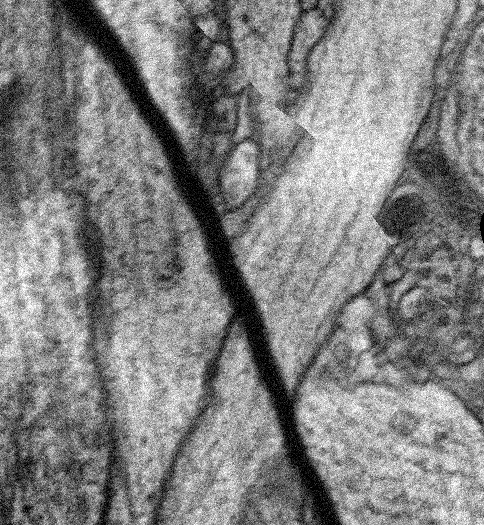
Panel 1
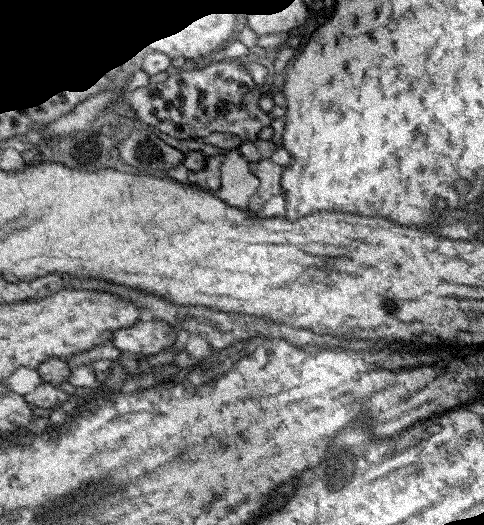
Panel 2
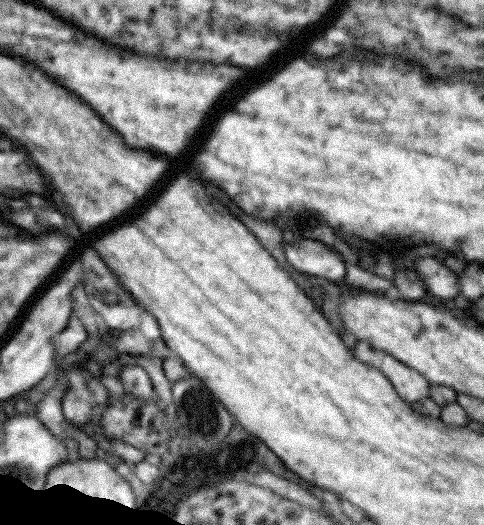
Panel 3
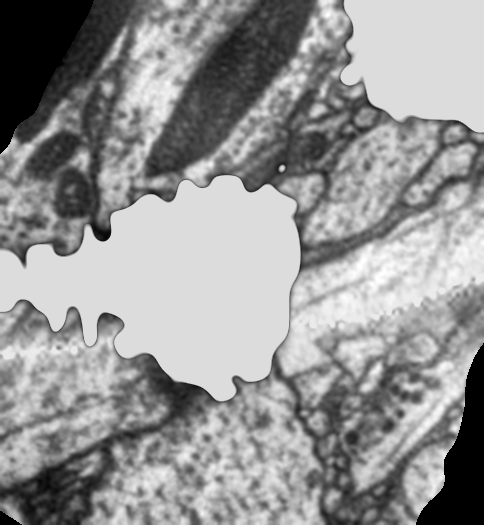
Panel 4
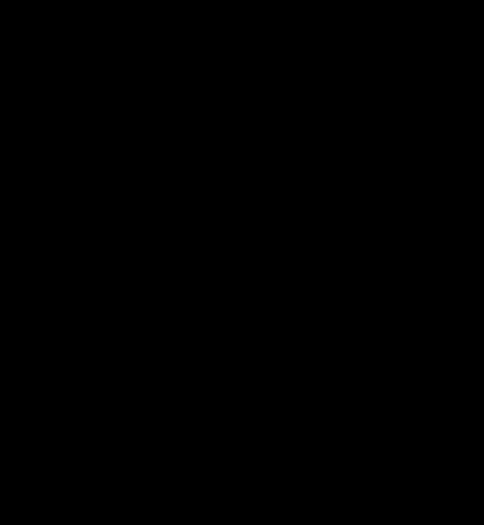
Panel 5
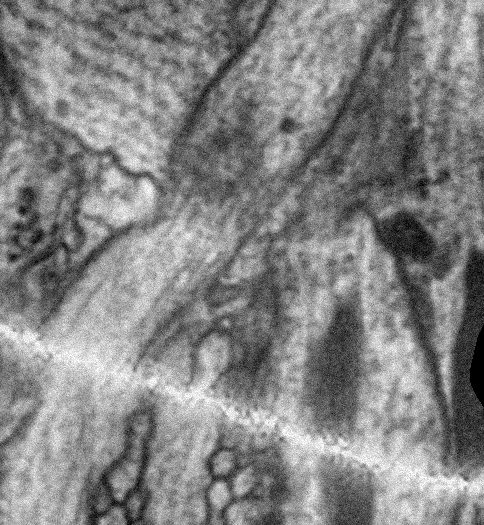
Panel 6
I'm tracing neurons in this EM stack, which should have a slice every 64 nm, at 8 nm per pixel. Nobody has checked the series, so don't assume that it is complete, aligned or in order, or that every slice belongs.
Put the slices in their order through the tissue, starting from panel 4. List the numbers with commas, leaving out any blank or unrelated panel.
4, 6, 2, 1, 3

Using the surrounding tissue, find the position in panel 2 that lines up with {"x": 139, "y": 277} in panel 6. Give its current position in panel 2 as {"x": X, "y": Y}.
{"x": 189, "y": 237}

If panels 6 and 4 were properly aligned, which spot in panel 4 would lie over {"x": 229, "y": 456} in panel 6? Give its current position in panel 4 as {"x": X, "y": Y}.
{"x": 356, "y": 118}

